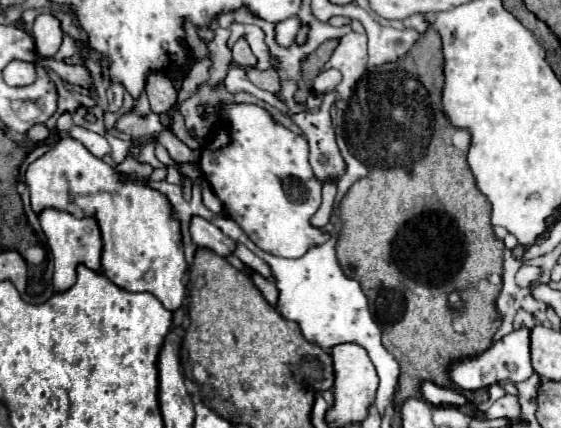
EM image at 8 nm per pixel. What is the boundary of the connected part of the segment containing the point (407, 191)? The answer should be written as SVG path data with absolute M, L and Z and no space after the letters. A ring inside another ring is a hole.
M427 27L427 31L419 37L419 41L413 45L413 49L403 57L399 59L397 63L391 63L391 71L397 69L397 71L407 71L411 73L419 83L423 83L423 87L427 89L429 93L429 99L431 99L431 109L433 109L433 115L435 115L435 127L433 127L433 137L431 137L431 143L429 143L429 153L419 161L415 163L413 167L409 169L403 169L403 167L395 167L395 169L373 169L367 177L359 179L349 191L347 195L343 197L341 205L339 205L339 219L341 219L341 229L337 233L337 259L339 259L339 265L341 269L351 275L351 267L353 267L353 279L361 283L365 295L379 295L381 289L393 289L397 293L401 293L405 297L405 313L399 321L395 321L393 325L387 325L385 331L383 331L383 345L387 347L387 351L397 359L399 367L401 367L401 375L399 375L399 385L397 385L397 397L395 401L397 403L403 403L405 399L411 399L411 397L419 397L419 387L417 383L421 381L433 381L435 385L439 387L445 387L445 389L453 389L453 391L459 391L459 387L455 387L449 379L449 375L445 373L449 363L455 361L455 359L461 359L461 357L469 357L469 355L479 355L483 353L487 347L491 347L493 343L493 335L495 331L499 329L499 313L495 311L495 299L499 295L499 287L503 287L503 281L501 281L501 273L503 273L503 251L505 251L505 245L503 241L499 241L493 233L493 227L491 227L491 205L487 203L487 197L477 189L475 185L475 179L471 175L471 169L469 169L469 163L467 163L467 151L461 151L461 149L455 149L453 143L451 143L451 135L455 133L455 127L449 123L449 119L445 117L443 113L443 105L441 105L441 89L443 89L443 53L441 53L441 39L439 39L439 33L433 29L433 27ZM415 287L427 287L429 293L415 293ZM459 289L461 291L461 301L463 301L463 307L461 309L453 309L449 305L449 293Z

